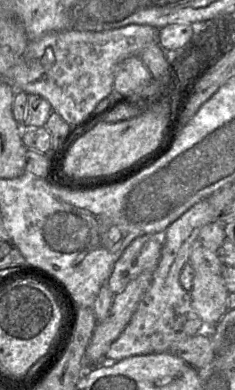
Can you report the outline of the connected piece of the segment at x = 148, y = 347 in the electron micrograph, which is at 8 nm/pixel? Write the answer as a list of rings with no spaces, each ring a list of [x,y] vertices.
[[[207,198],[194,204],[182,216],[174,221],[164,232],[163,247],[160,260],[154,270],[152,283],[139,302],[136,311],[131,317],[130,322],[111,344],[108,352],[104,357],[102,364],[108,361],[120,361],[124,358],[134,355],[145,355],[168,351],[172,344],[199,332],[207,332],[207,325],[201,320],[192,307],[191,295],[186,291],[179,282],[179,276],[182,268],[189,260],[192,245],[197,238],[200,230],[207,224],[214,221],[214,209],[209,204]]]

